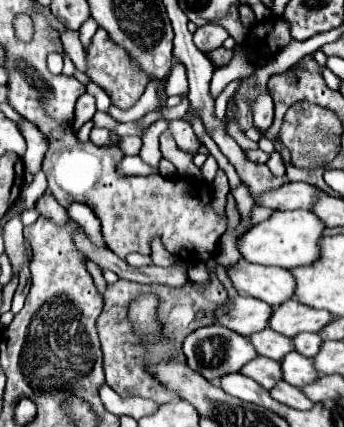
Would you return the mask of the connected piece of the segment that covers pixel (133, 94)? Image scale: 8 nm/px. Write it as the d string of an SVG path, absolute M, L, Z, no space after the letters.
M104 29L96 31L96 35L92 37L92 45L86 49L86 53L88 53L88 77L107 92L112 104L120 109L130 109L144 93L148 85L148 77L144 77L144 73L140 73L128 61L128 55L124 55L124 51L110 41Z

